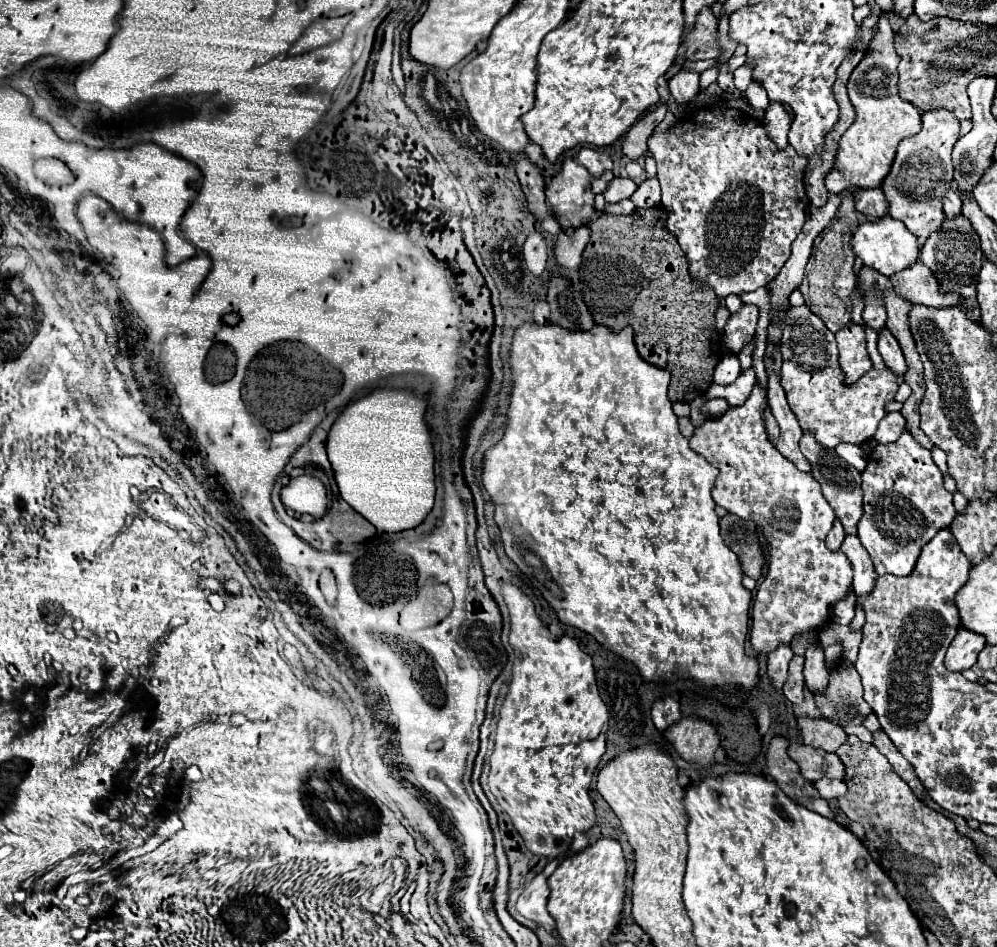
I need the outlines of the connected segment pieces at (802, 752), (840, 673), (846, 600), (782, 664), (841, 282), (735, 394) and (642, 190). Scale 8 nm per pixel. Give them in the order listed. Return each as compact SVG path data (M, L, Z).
M792 744L788 748L788 754L800 766L800 774L808 782L816 782L820 778L844 778L844 766L836 754L814 750L804 744Z
M826 664L826 668L830 672L826 692L814 694L814 702L822 718L838 726L862 724L872 708L862 698L862 682L858 672L850 664Z
M850 592L842 600L834 602L834 608L830 608L830 620L838 624L850 624L854 618L854 602L856 596Z
M782 644L782 648L776 648L774 652L768 654L768 676L778 690L782 690L782 684L788 678L788 662L792 656L794 652L786 644Z
M846 192L846 196L842 196L842 204L836 210L836 216L830 220L824 232L818 234L812 248L812 256L804 270L804 280L800 284L800 292L804 296L806 306L814 314L818 314L820 320L826 324L826 328L834 334L850 322L850 312L852 312L850 292L856 286L856 276L852 272L856 256L852 254L852 248L850 248L850 236L856 230L856 226L858 226L858 220L854 210L854 196Z
M746 370L742 372L734 384L730 386L710 386L704 394L706 400L714 400L714 398L724 398L730 406L736 406L736 404L744 404L754 388L754 382L756 382L756 374L754 370Z
M656 178L644 180L632 196L632 202L634 202L636 208L654 208L660 204L660 201L661 189Z

